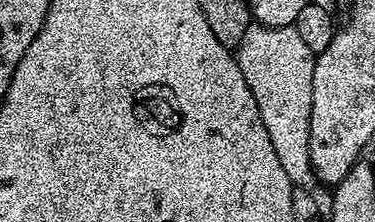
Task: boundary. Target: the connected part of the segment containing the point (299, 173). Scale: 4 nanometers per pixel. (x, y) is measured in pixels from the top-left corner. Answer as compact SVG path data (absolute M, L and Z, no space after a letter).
M257 23L246 30L242 42L236 48L238 66L244 71L244 79L248 79L248 87L252 95L256 95L256 107L260 107L260 119L264 119L264 127L268 127L268 139L272 139L272 147L276 147L276 156L284 171L288 171L288 179L299 190L310 189L316 185L314 168L310 162L308 139L310 138L310 120L312 119L312 71L316 56L304 44L304 39L293 27L268 27Z

